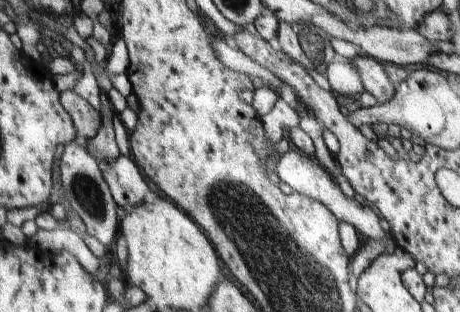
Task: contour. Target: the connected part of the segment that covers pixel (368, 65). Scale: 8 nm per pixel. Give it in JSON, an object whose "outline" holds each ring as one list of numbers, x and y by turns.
{"outline":[[359,51,350,62,358,69,366,92,378,98,380,104,388,102,396,94,397,87,391,83,378,59]]}

